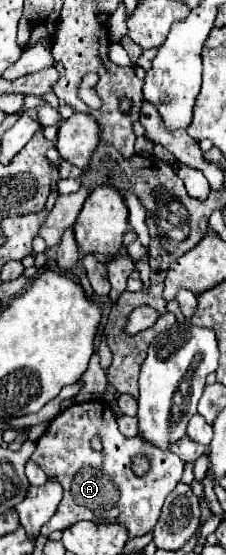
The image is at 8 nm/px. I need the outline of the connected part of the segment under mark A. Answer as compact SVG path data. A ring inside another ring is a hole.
M105 401L75 403L61 411L47 427L45 435L37 441L37 449L31 459L53 479L63 485L63 499L57 513L41 527L41 535L63 531L77 521L95 523L123 523L129 531L129 539L147 535L153 531L163 501L169 491L179 483L185 463L171 451L159 449L153 443L145 443L141 437L127 439L117 427L117 417ZM99 435L103 441L101 451L93 451L89 441ZM137 453L151 457L151 473L137 477L131 471L131 459Z

